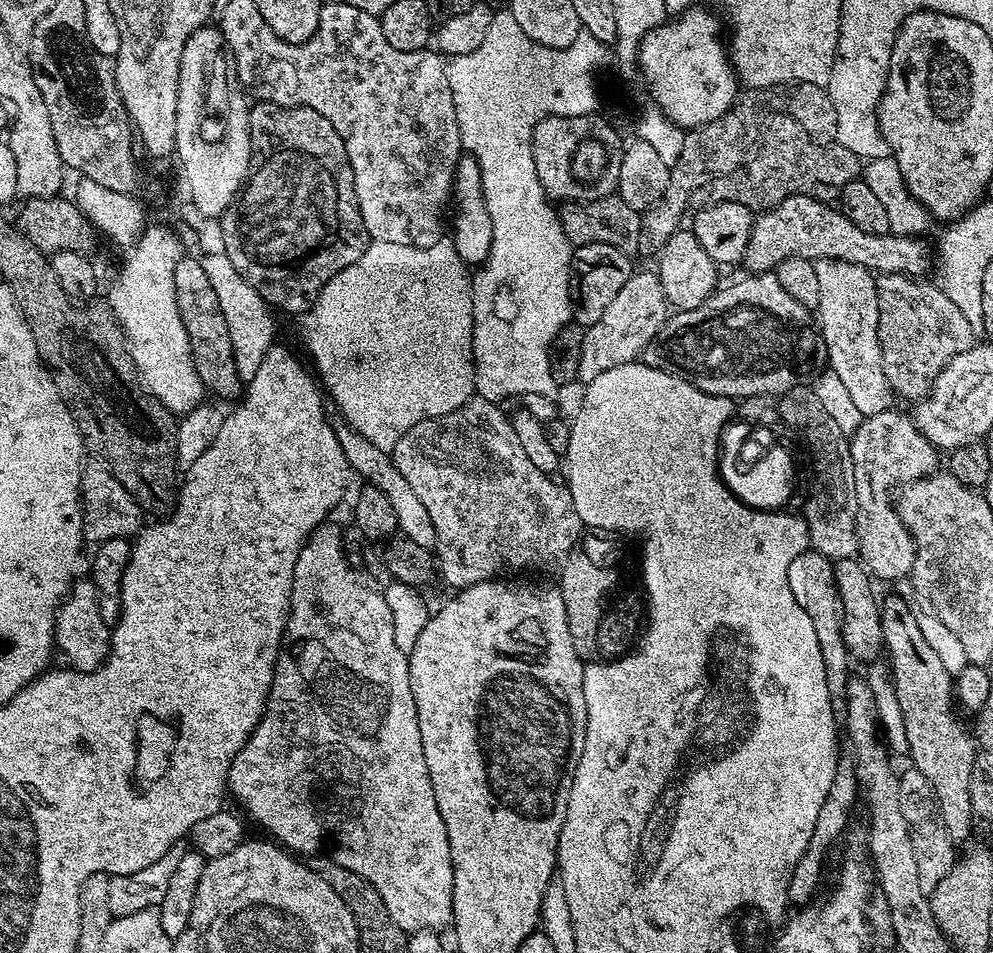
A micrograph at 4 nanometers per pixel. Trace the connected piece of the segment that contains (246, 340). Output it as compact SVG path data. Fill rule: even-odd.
M231 270L225 273L225 276L218 274L212 276L212 287L216 289L216 302L226 318L228 333L232 339L236 373L239 374L241 381L246 382L254 378L258 366L262 366L262 358L266 358L266 350L270 350L277 339L276 324L272 321L274 312L260 297L258 290L254 290L254 286L250 286L246 278L242 278L242 274Z

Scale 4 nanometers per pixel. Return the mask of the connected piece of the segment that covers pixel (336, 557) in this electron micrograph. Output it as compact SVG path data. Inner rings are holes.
M332 523L319 524L298 554L292 583L292 609L288 612L288 625L280 643L280 653L276 659L268 701L258 726L250 733L242 750L238 750L230 766L228 792L236 795L237 802L252 815L253 822L261 824L273 836L269 837L289 853L305 852L308 858L323 854L331 863L342 866L358 874L366 882L370 882L370 886L378 890L382 902L386 902L390 918L394 918L394 922L402 931L409 934L422 930L439 933L440 928L447 929L452 923L454 874L448 835L436 814L436 805L433 803L432 791L428 784L426 754L422 750L422 730L418 730L418 706L414 706L414 690L410 690L408 657L402 650L398 650L398 642L394 642L394 618L388 605L387 595L368 587L365 581L349 567L348 560L344 556L341 525Z

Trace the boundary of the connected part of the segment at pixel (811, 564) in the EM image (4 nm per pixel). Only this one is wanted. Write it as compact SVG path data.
M811 550L803 552L790 562L790 568L787 570L787 584L798 606L801 606L814 622L819 649L822 650L823 670L826 672L826 686L830 693L831 710L837 725L845 725L850 717L848 686L852 680L852 675L850 675L852 659L846 650L841 632L844 617L841 595L838 594L835 565L822 554Z

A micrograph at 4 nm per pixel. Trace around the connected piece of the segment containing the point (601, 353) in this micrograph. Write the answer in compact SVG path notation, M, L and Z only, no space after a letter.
M652 270L633 271L626 286L622 286L622 290L618 290L618 294L611 300L610 306L606 306L602 318L583 329L584 341L581 346L580 365L577 368L579 379L587 382L598 378L598 374L606 374L606 370L639 361L643 357L645 346L655 340L669 315L670 305L662 292L657 273Z

